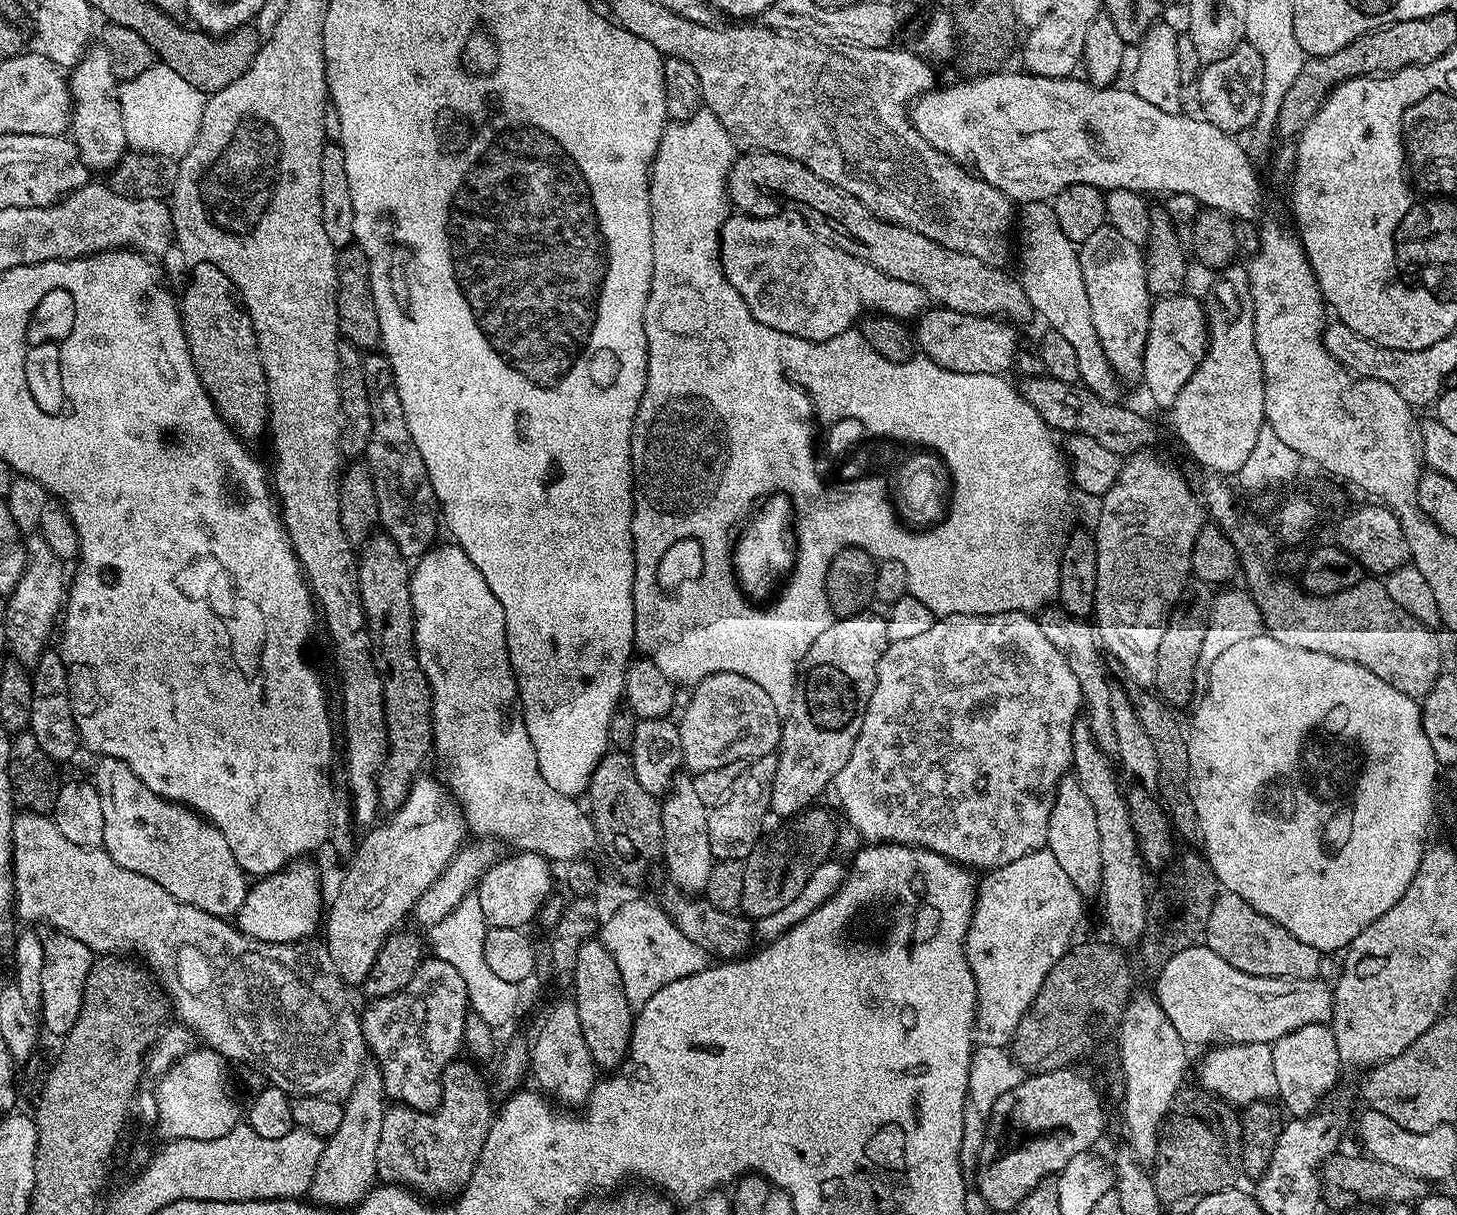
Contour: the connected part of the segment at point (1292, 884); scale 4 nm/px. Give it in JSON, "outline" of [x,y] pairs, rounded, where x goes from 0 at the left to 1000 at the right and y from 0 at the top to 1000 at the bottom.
{"outline":[[[870,522],[855,525],[846,532],[844,535],[840,535],[835,543],[831,544],[830,550],[832,551],[829,553],[829,564],[826,566],[826,574],[824,574],[824,580],[822,581],[821,587],[818,589],[818,597],[815,597],[814,599],[815,607],[814,638],[815,649],[818,652],[819,667],[822,670],[822,677],[824,677],[822,688],[824,692],[826,691],[825,701],[833,714],[837,730],[839,733],[850,736],[850,739],[858,742],[858,746],[861,746],[861,749],[863,749],[863,752],[866,752],[877,762],[885,765],[885,769],[888,769],[888,772],[891,772],[891,775],[896,775],[896,779],[902,779],[907,785],[917,783],[919,784],[920,782],[925,781],[925,778],[929,775],[929,772],[932,772],[932,769],[935,769],[935,765],[938,765],[938,762],[940,762],[940,759],[943,759],[943,756],[949,756],[949,752],[951,752],[951,749],[954,749],[958,745],[960,739],[962,739],[962,736],[965,736],[965,729],[968,729],[968,726],[975,712],[975,708],[977,705],[977,699],[981,694],[980,681],[983,678],[983,667],[986,665],[986,635],[987,635],[987,630],[984,624],[984,617],[981,617],[981,607],[979,607],[979,601],[973,591],[973,580],[971,583],[971,577],[968,574],[962,573],[960,568],[957,568],[957,565],[949,561],[949,558],[946,558],[946,555],[940,555],[940,551],[938,551],[938,548],[932,548],[929,545],[921,545],[918,542],[913,542],[913,538],[902,538],[902,535],[891,535],[888,532],[880,532],[880,528],[877,528],[874,524]]]}

